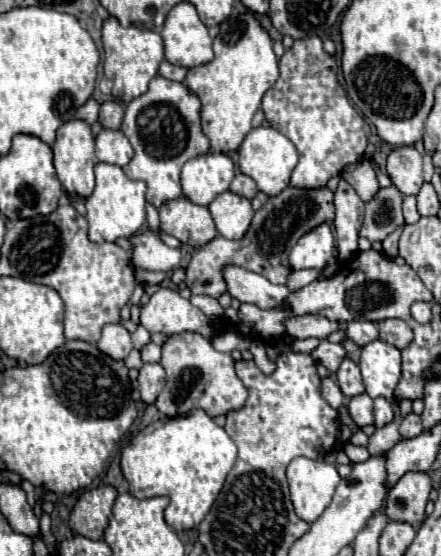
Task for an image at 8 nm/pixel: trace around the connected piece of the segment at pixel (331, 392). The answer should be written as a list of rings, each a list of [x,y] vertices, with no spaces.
[[[331,377],[321,381],[321,393],[323,393],[323,397],[327,399],[327,403],[329,403],[333,409],[337,409],[339,405],[343,405],[343,403],[345,403],[345,395],[341,393],[339,385],[337,385]]]

